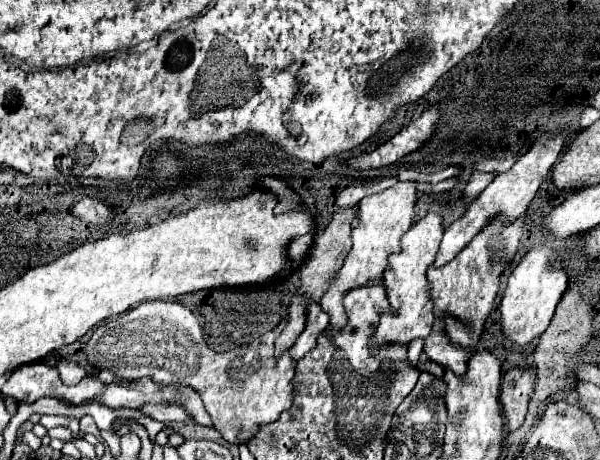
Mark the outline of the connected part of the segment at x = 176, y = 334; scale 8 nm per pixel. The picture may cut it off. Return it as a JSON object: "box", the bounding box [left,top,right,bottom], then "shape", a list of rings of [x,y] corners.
{"box":[85,300,297,444],"shape":[[[149,300],[99,324],[85,346],[85,354],[93,368],[109,370],[129,382],[151,378],[161,384],[181,384],[201,390],[201,398],[213,418],[213,426],[227,442],[239,444],[247,442],[247,438],[257,432],[259,424],[275,422],[283,410],[289,410],[297,394],[293,384],[297,368],[291,358],[291,350],[285,350],[275,358],[275,338],[281,334],[285,324],[287,316],[263,336],[245,346],[235,346],[235,354],[233,350],[213,352],[205,344],[197,318],[189,308],[177,302]]]}

